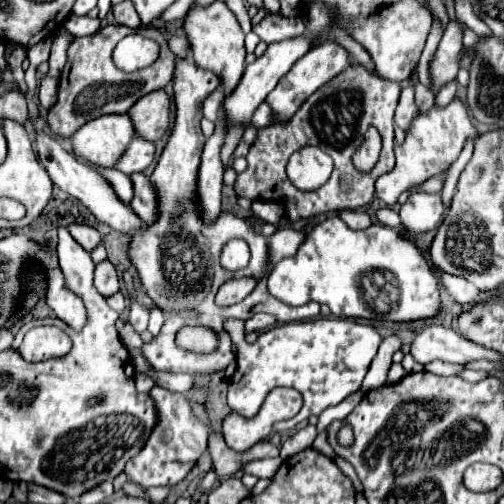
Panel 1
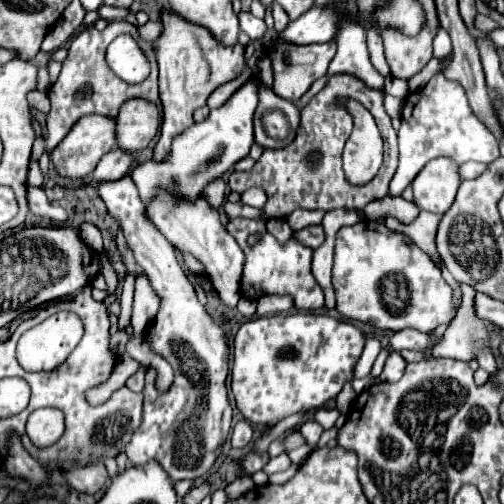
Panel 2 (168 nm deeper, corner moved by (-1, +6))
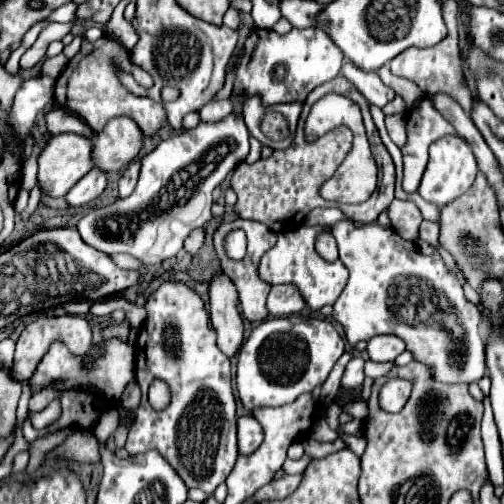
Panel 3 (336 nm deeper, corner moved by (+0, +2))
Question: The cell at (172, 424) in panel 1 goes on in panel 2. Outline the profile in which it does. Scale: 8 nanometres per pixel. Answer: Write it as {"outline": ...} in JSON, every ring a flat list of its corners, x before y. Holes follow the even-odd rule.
{"outline":[[126,174,122,180,104,182,94,186,108,212,124,230,124,238,134,252,138,266,146,272,152,290,160,298,160,310,152,324,144,332,144,340,150,350,170,362,176,374,176,382,170,392,156,392,154,378,156,372,146,372,144,388,144,414,138,432,126,444,126,456,134,466,142,466,148,460,158,460,168,476,178,480,196,480,206,476,224,444,222,426,224,420,232,420,232,406,228,402,226,378,228,378,228,352,230,342,228,334,212,320,206,308,198,302,196,290,190,274,180,264,174,246,158,232,158,228,144,216,144,206,140,202,138,190,132,182,132,176],[176,422,176,428,174,428]]}

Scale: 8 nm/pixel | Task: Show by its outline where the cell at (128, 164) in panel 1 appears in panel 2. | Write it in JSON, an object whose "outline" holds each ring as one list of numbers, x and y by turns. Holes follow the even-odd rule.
{"outline":[[112,150,112,152,102,156,98,166,82,182,86,186,90,186,90,184,100,184,100,182,120,180,124,174,128,174,132,162,134,162,132,154,126,154,126,152,120,152,120,150]]}

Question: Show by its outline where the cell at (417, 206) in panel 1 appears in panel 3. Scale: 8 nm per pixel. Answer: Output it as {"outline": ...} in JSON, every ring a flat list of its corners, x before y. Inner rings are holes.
{"outline":[[451,136,441,138,441,140,433,142,431,148,429,148,429,164,425,168,425,174,423,174,423,180,419,184,417,194,423,200,443,208,451,200,459,198,461,194,465,194,471,188,477,172,479,172,477,160,475,160,475,156,471,152,471,146,467,142,463,142,461,138,451,138]]}

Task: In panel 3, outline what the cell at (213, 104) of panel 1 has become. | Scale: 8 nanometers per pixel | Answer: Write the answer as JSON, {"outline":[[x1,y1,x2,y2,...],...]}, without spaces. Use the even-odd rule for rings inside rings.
{"outline":[[223,98,223,100,211,100,201,108,201,120,203,122,213,122,213,120,221,120,227,114,233,112,233,98]]}

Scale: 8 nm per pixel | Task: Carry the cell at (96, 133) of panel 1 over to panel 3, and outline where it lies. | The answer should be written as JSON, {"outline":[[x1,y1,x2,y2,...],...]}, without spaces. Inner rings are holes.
{"outline":[[63,132,49,140,45,152,39,156,39,184,45,194,57,198,65,196,77,180,81,180,93,168,93,140,83,134]]}

